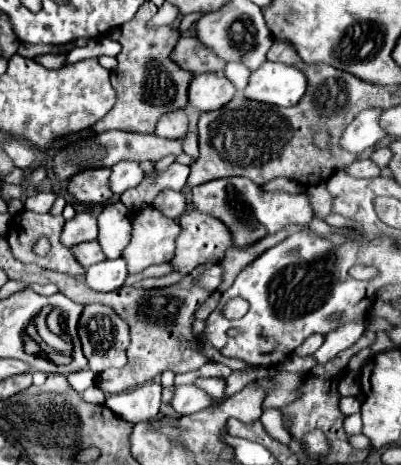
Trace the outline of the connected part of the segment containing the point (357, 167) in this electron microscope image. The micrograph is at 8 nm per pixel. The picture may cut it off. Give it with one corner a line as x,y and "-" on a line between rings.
360,159
360,161
352,163
350,167
346,167
346,171
354,177
378,177
382,169
372,159

